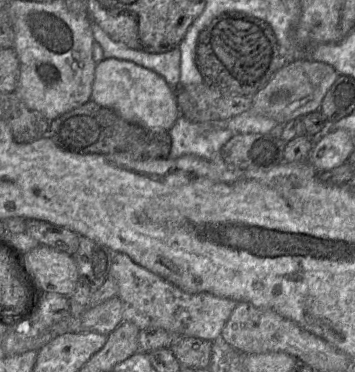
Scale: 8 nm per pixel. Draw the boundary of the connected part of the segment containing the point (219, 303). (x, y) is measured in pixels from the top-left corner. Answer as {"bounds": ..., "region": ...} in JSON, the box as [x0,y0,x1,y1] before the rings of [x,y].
{"bounds":[108,253,238,341],"region":[[[115,253],[108,277],[118,285],[123,305],[123,321],[132,322],[140,330],[161,328],[179,337],[195,337],[209,341],[221,339],[221,332],[238,302],[208,292],[190,294],[136,264],[127,254]]]}

